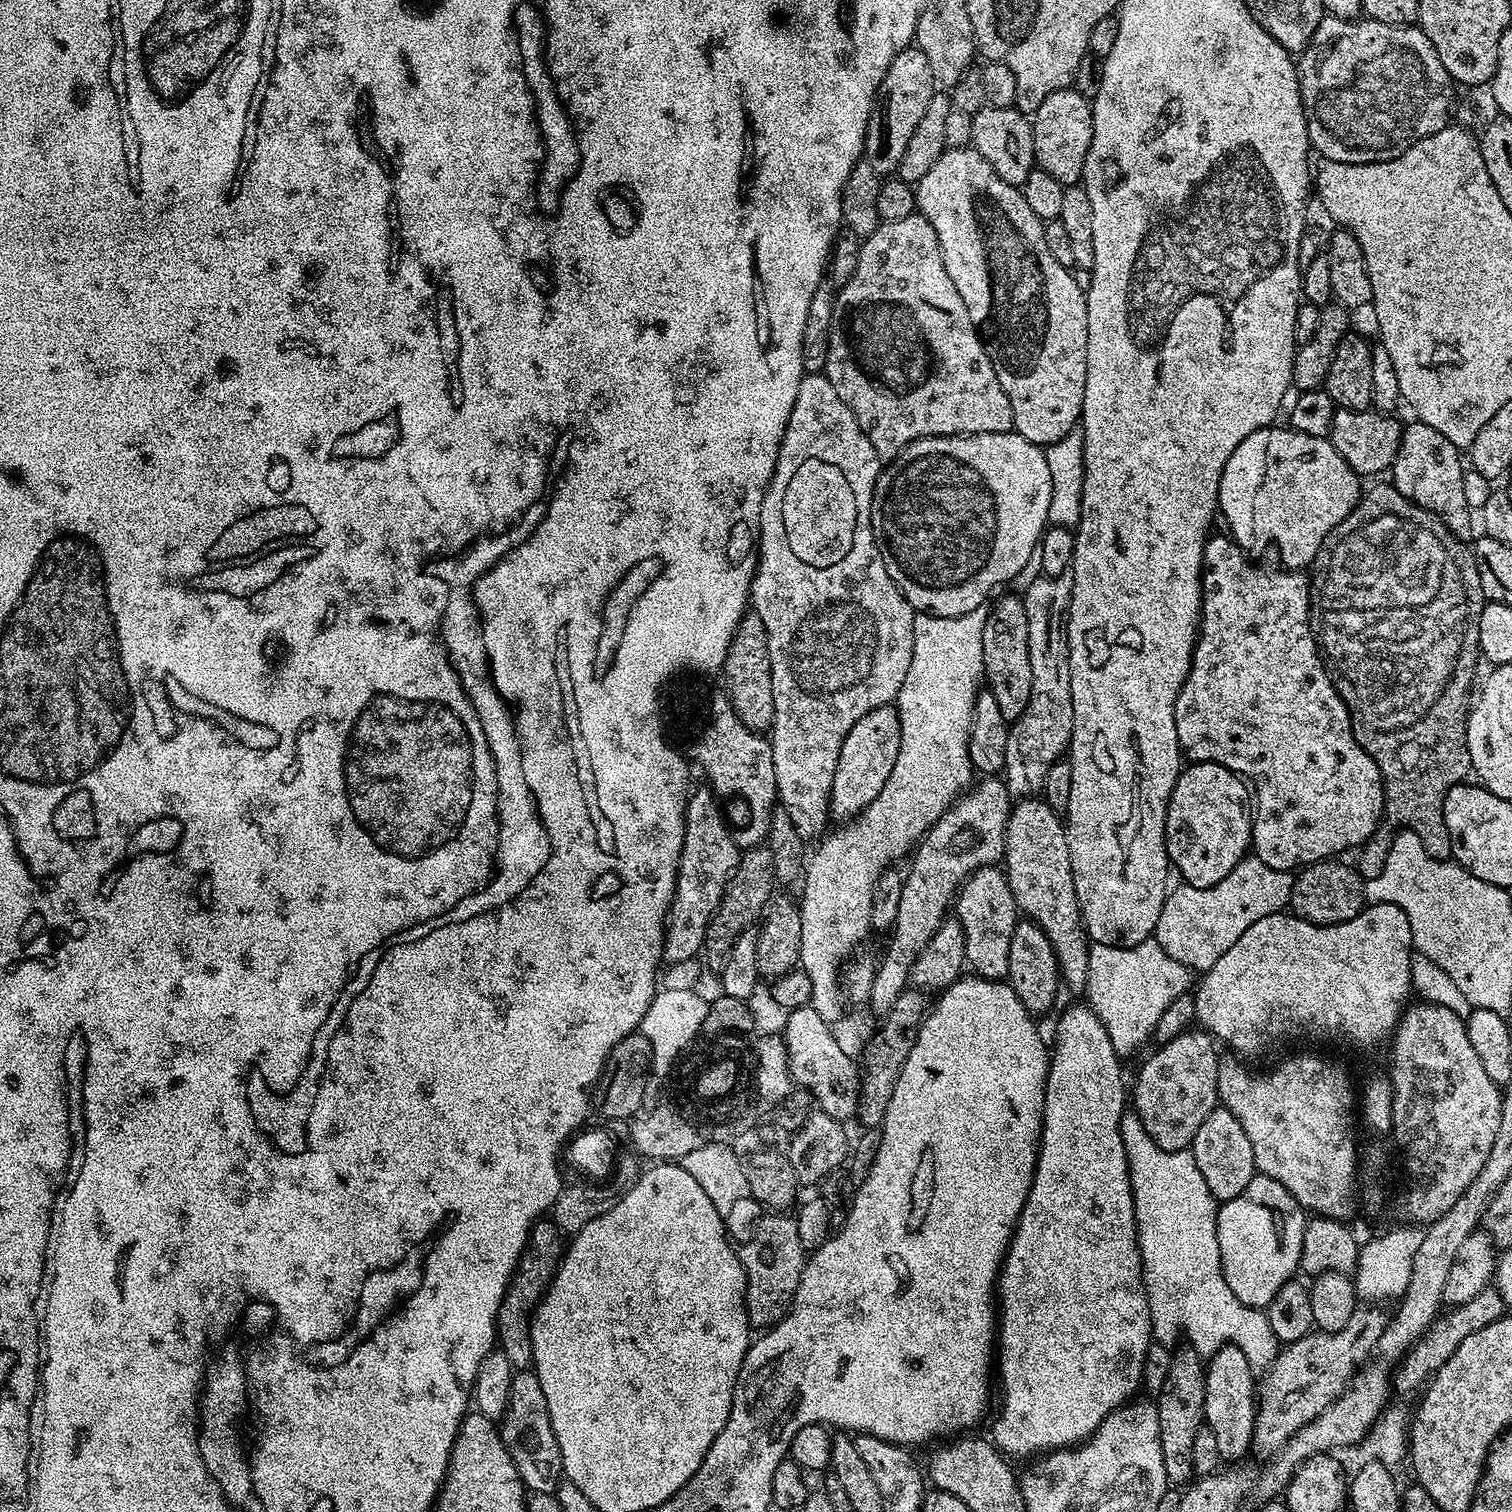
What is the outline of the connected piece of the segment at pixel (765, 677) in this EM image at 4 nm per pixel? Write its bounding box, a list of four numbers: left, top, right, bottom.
[722,610,774,733]

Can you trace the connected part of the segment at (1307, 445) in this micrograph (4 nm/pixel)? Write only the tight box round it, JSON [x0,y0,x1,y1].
[1218,426,1362,570]

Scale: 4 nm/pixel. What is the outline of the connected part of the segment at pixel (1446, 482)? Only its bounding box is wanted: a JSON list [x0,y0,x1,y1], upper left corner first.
[1390,419,1474,542]

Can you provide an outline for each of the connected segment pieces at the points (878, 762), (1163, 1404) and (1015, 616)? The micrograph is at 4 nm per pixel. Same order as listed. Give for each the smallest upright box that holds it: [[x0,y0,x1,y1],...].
[[831,704,902,822],[1154,1346,1206,1486],[982,595,1032,722]]

